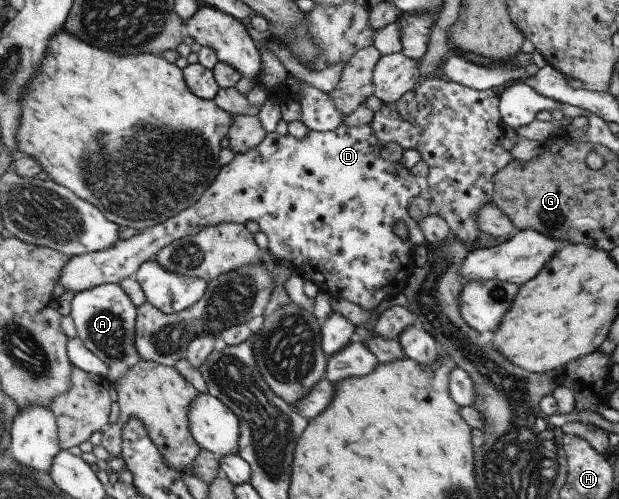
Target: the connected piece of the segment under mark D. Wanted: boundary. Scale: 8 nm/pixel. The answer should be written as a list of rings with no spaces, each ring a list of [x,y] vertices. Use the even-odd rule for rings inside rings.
[[[342,124],[338,129],[327,132],[310,130],[310,135],[306,135],[306,139],[294,139],[289,133],[282,136],[274,132],[267,133],[266,139],[261,141],[260,145],[257,145],[254,149],[250,149],[248,153],[235,155],[233,160],[220,170],[220,175],[216,177],[216,181],[210,186],[210,189],[207,189],[206,193],[192,205],[192,207],[185,209],[180,215],[168,219],[166,223],[160,223],[160,225],[156,227],[149,227],[140,233],[140,235],[136,235],[136,237],[116,243],[116,247],[110,247],[110,249],[106,251],[97,251],[73,257],[68,261],[67,267],[64,267],[63,275],[60,277],[60,281],[58,281],[58,286],[64,289],[66,293],[77,294],[94,289],[100,285],[120,283],[120,281],[124,281],[126,277],[134,278],[143,263],[153,259],[155,255],[158,255],[165,247],[168,247],[172,241],[184,239],[184,237],[188,235],[196,235],[196,233],[200,233],[204,228],[216,227],[216,225],[220,225],[220,223],[246,223],[246,221],[252,220],[255,221],[259,225],[259,229],[267,235],[267,239],[269,240],[268,249],[278,262],[290,262],[291,267],[296,273],[299,273],[305,280],[313,282],[320,289],[324,289],[335,299],[346,299],[346,301],[352,301],[352,303],[360,305],[362,309],[372,311],[372,309],[376,309],[382,301],[396,297],[399,293],[404,293],[410,278],[415,274],[415,269],[418,267],[414,259],[414,249],[427,244],[427,238],[424,235],[424,231],[420,229],[420,224],[410,215],[410,203],[412,203],[414,197],[425,194],[425,183],[419,180],[410,169],[404,167],[402,163],[398,161],[386,161],[386,159],[380,155],[382,147],[383,143],[379,140],[379,136],[375,134],[372,125],[348,127],[348,125]],[[398,221],[403,222],[408,230],[408,237],[406,237],[405,240],[400,239],[400,237],[394,233],[394,224],[398,223]]]

